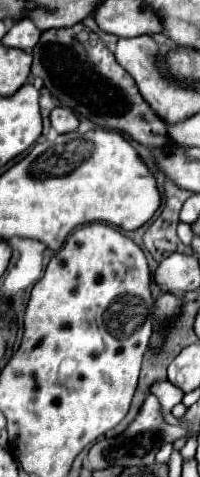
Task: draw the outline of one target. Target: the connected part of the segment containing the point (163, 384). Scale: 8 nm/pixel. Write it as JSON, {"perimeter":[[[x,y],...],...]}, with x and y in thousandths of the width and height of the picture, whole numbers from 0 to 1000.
{"perimeter":[[[780,799],[750,811],[750,820],[800,841],[800,866],[810,866],[810,874],[830,874],[860,862],[860,853],[890,849],[910,841],[910,832],[920,832],[920,824],[890,811],[870,811],[850,799]]]}

